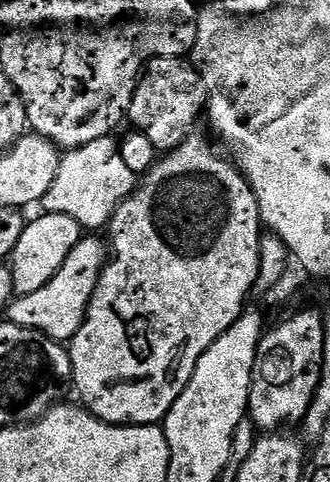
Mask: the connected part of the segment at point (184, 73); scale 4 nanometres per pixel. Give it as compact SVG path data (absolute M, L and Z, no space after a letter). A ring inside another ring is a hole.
M154 57L142 70L128 121L137 132L148 135L152 147L169 151L180 147L195 132L198 116L207 108L206 88L189 60L181 57Z

